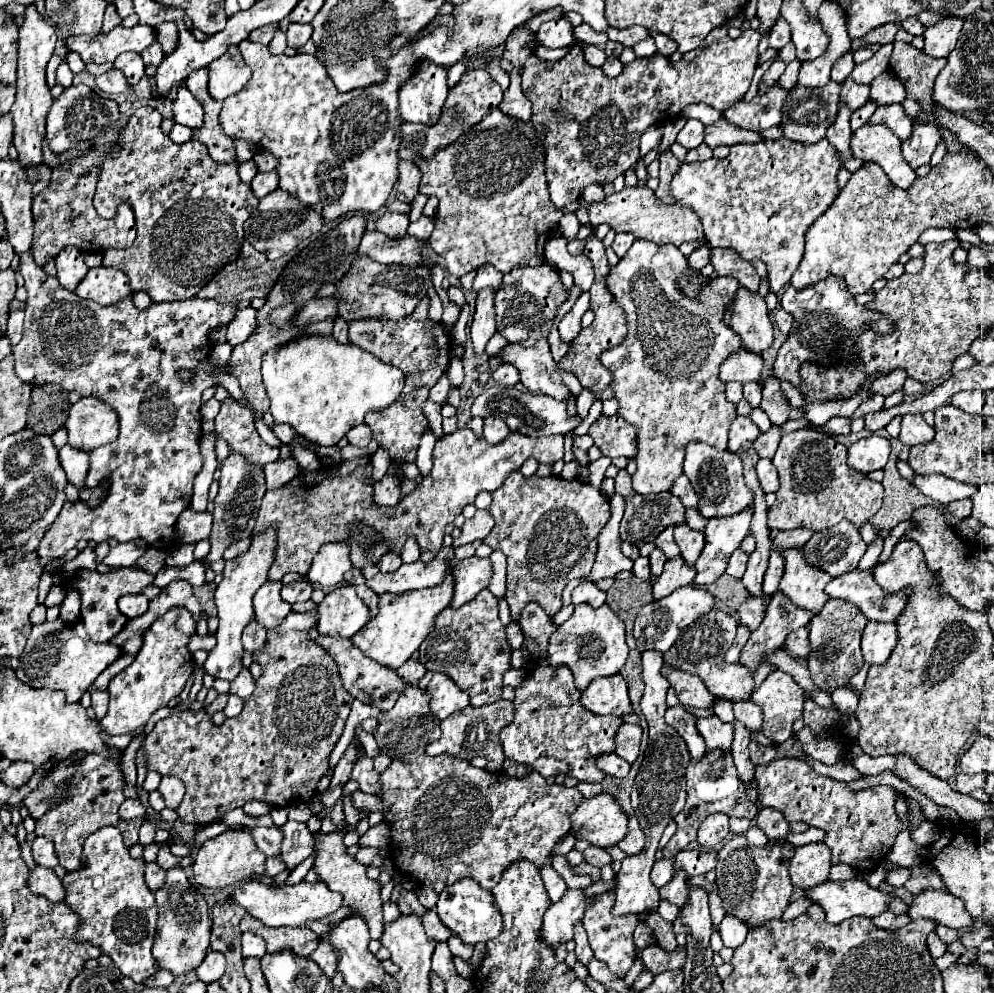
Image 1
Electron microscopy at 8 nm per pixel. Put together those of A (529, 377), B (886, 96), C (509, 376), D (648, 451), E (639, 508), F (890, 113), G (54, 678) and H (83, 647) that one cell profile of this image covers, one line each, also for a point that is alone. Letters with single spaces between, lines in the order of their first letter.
A
B
C
D
E
F
G H

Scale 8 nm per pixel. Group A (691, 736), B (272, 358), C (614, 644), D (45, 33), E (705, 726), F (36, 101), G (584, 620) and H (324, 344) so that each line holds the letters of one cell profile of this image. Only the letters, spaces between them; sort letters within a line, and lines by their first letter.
A
B H
C G
D F
E

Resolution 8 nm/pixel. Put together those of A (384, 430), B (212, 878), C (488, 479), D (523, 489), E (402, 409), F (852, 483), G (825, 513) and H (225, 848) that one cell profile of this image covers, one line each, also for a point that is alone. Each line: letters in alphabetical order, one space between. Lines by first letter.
A E
B H
C
D
F G

